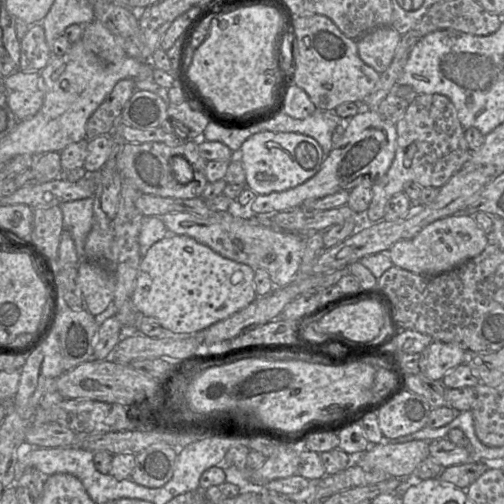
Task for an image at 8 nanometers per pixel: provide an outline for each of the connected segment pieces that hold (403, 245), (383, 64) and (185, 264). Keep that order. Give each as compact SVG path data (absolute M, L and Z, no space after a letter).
M466 212L434 221L409 240L396 242L387 252L394 266L424 276L439 275L481 254L491 242L474 217Z
M392 26L376 28L356 40L359 57L382 74L393 61L400 40L401 34Z
M187 235L165 237L151 246L140 262L132 302L142 315L154 318L165 330L174 333L199 332L244 309L257 298L255 270L225 258L205 244Z

